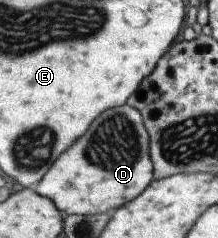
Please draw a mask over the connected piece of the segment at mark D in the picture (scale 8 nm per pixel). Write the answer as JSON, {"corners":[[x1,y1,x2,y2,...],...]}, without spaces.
{"corners":[[126,104,106,109,90,122,80,138,56,158,32,189,36,194,49,198,63,216,106,213,110,208,117,209,130,202,154,179,153,164,149,159,148,149,149,136,136,109]]}

